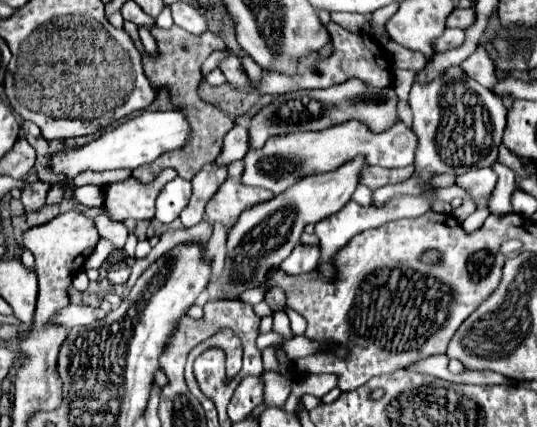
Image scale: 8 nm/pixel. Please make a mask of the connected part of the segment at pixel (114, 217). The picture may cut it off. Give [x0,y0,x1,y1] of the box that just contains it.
[105,168,177,222]

